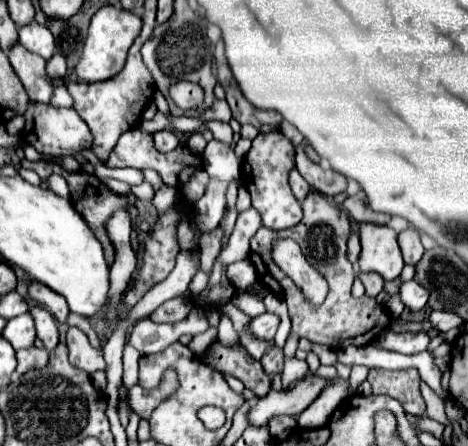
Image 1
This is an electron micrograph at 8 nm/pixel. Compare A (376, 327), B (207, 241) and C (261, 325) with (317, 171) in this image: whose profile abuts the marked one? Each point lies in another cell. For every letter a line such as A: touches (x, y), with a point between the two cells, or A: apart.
A: touches (321, 193)
B: apart
C: apart

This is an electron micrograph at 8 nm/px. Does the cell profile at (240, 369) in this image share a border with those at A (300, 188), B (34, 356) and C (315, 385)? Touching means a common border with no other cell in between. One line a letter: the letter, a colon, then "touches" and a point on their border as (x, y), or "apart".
A: apart
B: apart
C: touches (264, 395)

